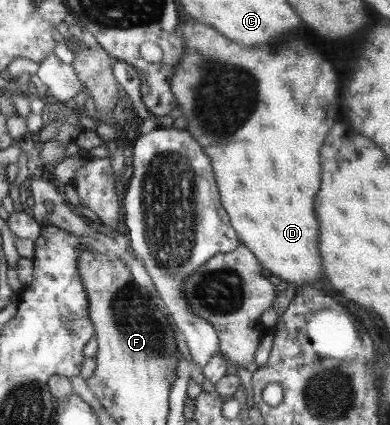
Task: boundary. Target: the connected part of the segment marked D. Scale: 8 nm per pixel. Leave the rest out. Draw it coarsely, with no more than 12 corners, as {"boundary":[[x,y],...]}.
{"boundary":[[184,23],[170,79],[241,244],[322,279],[338,77]]}

